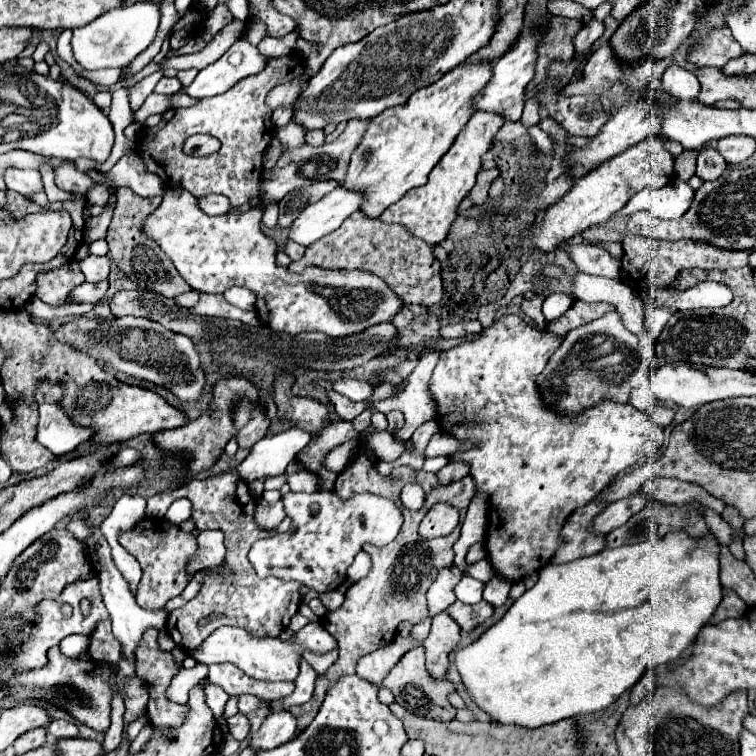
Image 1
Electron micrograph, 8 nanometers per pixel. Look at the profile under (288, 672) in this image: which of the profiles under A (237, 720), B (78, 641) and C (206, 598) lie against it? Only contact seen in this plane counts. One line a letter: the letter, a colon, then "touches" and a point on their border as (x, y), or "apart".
A: apart
B: apart
C: touches (232, 626)

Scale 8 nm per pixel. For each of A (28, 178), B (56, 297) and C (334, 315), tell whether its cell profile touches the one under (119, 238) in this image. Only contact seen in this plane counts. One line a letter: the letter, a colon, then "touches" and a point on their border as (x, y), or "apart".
A: apart
B: apart
C: touches (160, 247)

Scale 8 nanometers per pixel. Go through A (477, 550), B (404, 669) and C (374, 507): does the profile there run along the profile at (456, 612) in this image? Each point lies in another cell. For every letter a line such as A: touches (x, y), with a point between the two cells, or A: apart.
A: apart
B: apart
C: apart

